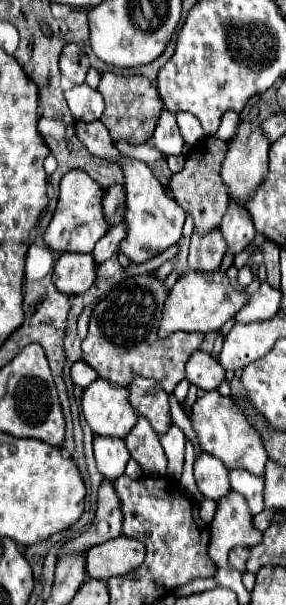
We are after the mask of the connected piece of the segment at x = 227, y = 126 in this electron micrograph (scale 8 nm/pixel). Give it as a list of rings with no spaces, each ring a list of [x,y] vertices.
[[[227,111],[221,119],[221,125],[219,125],[219,131],[217,131],[217,137],[219,139],[225,139],[229,141],[233,135],[235,135],[235,129],[239,125],[239,113],[233,113],[233,111]]]

